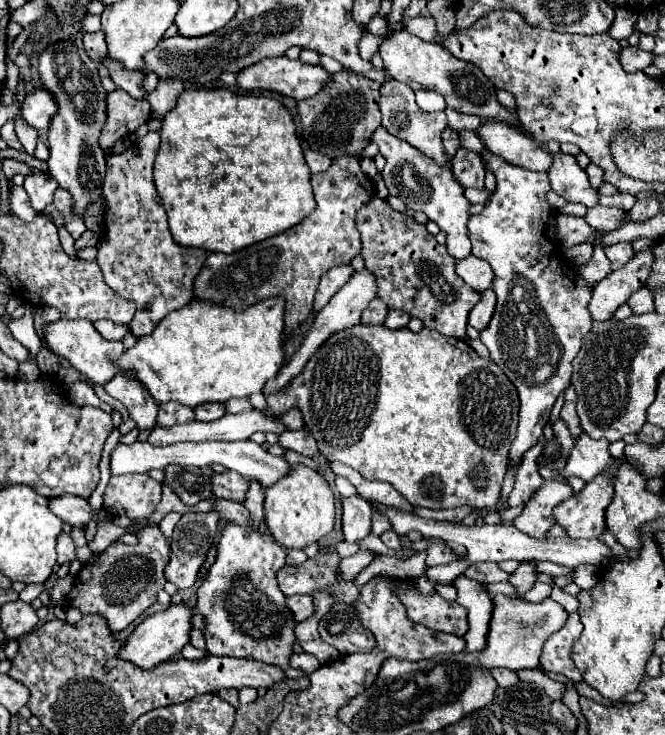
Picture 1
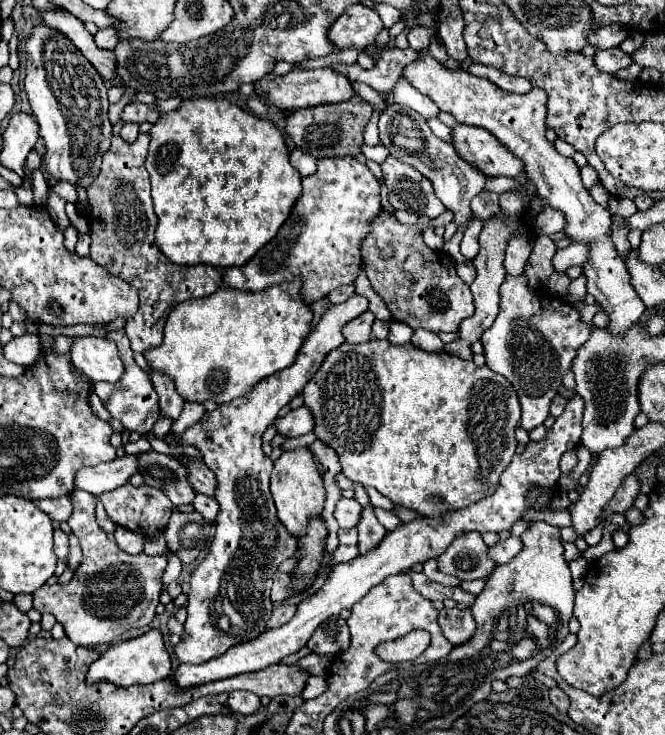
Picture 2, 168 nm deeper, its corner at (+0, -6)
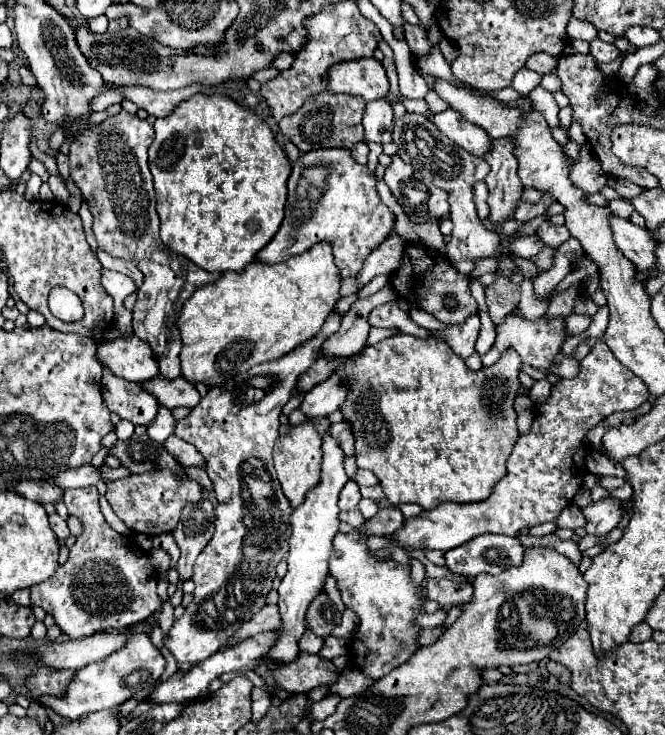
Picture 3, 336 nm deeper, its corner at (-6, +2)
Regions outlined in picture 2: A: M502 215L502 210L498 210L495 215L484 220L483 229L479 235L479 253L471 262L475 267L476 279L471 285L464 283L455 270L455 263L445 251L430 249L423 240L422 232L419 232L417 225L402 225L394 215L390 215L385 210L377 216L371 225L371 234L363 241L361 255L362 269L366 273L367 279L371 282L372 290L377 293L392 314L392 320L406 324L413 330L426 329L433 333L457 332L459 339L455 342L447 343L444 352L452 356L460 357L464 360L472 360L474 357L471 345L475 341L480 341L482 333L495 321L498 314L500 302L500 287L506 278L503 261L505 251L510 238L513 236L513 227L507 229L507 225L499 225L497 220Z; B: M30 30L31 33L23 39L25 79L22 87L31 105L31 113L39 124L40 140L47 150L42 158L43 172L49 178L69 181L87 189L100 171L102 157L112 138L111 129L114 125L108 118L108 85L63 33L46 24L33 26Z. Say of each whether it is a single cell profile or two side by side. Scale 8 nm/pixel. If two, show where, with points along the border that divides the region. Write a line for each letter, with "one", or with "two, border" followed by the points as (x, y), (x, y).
A: two, border (470, 285), (469, 290), (474, 310), (458, 325), (458, 330)
B: one

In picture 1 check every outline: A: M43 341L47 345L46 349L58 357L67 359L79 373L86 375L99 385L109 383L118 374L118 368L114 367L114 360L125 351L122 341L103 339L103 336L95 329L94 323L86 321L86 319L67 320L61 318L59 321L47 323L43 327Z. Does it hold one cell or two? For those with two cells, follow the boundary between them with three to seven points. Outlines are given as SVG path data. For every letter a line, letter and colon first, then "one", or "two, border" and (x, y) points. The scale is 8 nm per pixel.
A: one

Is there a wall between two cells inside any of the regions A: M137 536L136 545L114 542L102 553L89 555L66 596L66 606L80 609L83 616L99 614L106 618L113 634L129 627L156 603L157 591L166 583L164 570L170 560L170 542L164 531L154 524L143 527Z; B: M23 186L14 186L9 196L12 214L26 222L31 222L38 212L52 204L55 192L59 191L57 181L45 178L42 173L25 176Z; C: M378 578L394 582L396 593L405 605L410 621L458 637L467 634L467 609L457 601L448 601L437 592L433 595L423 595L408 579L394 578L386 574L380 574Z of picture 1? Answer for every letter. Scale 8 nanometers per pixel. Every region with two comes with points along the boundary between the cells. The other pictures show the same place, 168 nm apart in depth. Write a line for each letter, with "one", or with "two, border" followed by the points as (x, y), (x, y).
A: one
B: two, border (23, 186), (31, 205), (38, 211)
C: one

